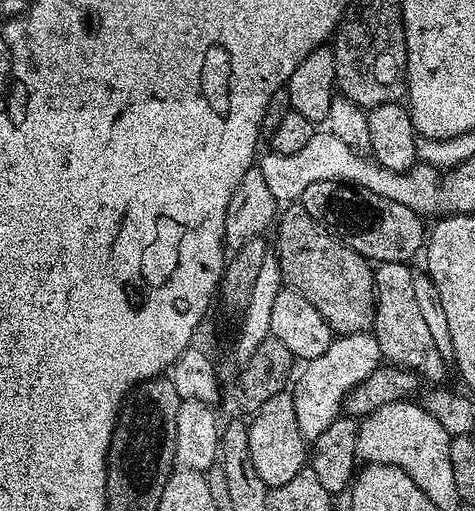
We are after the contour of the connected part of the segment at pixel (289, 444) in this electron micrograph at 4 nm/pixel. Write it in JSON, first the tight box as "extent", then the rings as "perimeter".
{"extent":[248,392,308,488],"perimeter":[[[283,392],[264,400],[264,404],[253,411],[248,422],[248,448],[252,451],[252,464],[260,480],[267,488],[288,484],[296,472],[300,472],[308,462],[308,444],[300,436],[296,425],[296,408],[293,393]]]}

